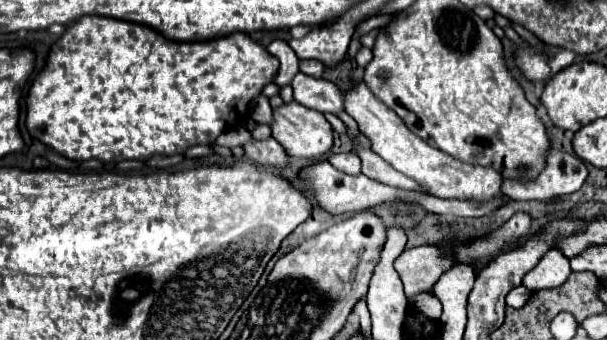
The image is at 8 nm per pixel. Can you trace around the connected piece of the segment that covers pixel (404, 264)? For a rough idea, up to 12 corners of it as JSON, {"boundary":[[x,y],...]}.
{"boundary":[[436,247],[404,249],[396,269],[408,297],[450,267]]}

